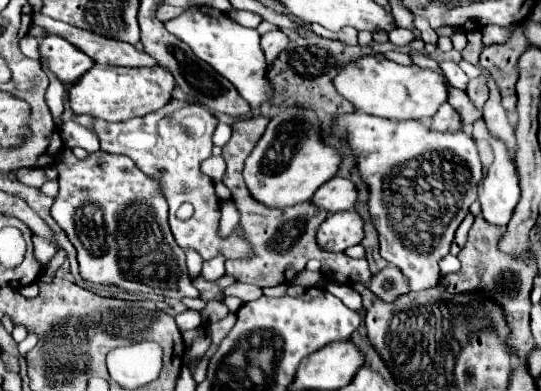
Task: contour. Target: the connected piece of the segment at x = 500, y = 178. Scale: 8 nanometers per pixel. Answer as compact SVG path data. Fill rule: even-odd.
M479 118L479 120L473 124L473 138L481 138L481 140L485 140L485 142L491 146L493 154L495 154L495 160L493 160L493 164L489 166L487 176L485 176L485 180L483 180L483 188L481 188L481 192L479 192L481 216L483 216L487 222L491 222L491 224L507 226L507 222L511 220L513 210L515 210L515 206L517 206L517 202L519 202L519 196L521 196L517 164L515 164L513 156L509 154L507 146L505 146L501 140L497 140L497 138L491 138L491 136L489 136L487 126L485 126L485 120L483 120L483 118Z

